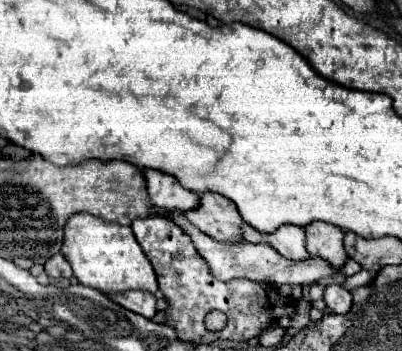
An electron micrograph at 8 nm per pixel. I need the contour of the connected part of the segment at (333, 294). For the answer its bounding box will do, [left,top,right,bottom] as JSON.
[324,285,352,313]

